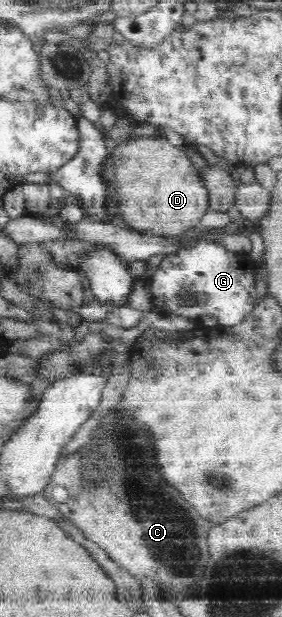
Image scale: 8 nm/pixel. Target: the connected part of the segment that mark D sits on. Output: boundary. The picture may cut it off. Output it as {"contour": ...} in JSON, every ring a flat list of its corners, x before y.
{"contour":[[159,136,136,137,119,144,111,152,111,172,115,176,115,196,117,197,117,212,126,226,134,228,141,234,162,237,173,237,197,227,209,211,209,201,206,189,200,180,197,168,187,158,184,148,170,144,168,140]]}

